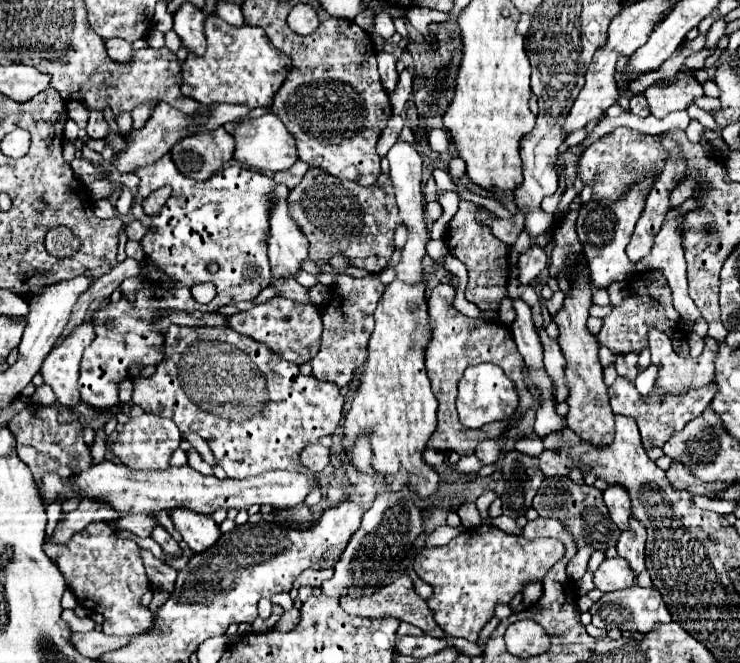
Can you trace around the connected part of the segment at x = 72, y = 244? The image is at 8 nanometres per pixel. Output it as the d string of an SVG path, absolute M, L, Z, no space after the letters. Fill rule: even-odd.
M60 225L58 229L50 229L44 245L52 257L74 257L74 253L78 253L78 245L82 245L82 241L78 241L78 237L74 237L74 233L70 233L70 229Z

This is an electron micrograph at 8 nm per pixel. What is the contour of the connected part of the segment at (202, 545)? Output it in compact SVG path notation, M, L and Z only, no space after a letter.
M168 509L168 515L174 523L174 529L194 553L206 551L220 537L220 527L210 515L200 515L190 509Z

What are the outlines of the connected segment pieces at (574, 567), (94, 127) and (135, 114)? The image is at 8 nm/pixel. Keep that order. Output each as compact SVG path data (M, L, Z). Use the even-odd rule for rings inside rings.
M582 545L582 547L578 549L578 553L570 559L570 563L568 563L568 567L566 567L566 573L568 573L568 577L570 577L572 581L578 581L578 579L586 573L586 563L588 563L588 559L590 559L592 553L594 553L592 545Z
M88 109L90 117L88 117L88 125L86 125L86 131L88 131L88 137L92 139L104 139L106 133L108 133L108 123L104 121L104 115L96 109Z
M142 104L136 107L132 112L133 129L139 129L144 126L144 123L149 119L152 114L155 105L153 104Z

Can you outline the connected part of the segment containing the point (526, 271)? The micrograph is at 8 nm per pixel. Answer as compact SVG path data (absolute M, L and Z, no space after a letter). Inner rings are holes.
M532 245L526 253L520 253L516 267L518 267L518 273L520 273L518 281L522 285L530 285L540 275L540 271L548 267L548 257L546 257L544 247Z

